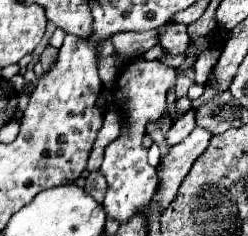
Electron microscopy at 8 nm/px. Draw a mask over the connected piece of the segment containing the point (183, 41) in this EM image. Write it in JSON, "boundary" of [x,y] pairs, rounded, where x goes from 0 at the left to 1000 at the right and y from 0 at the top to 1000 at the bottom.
{"boundary":[[[685,93],[685,102],[661,102],[645,119],[645,186],[661,195],[661,212],[677,212],[685,229],[726,229],[750,212],[766,178],[766,153],[750,136],[750,110],[742,102],[718,102],[718,93]]]}

